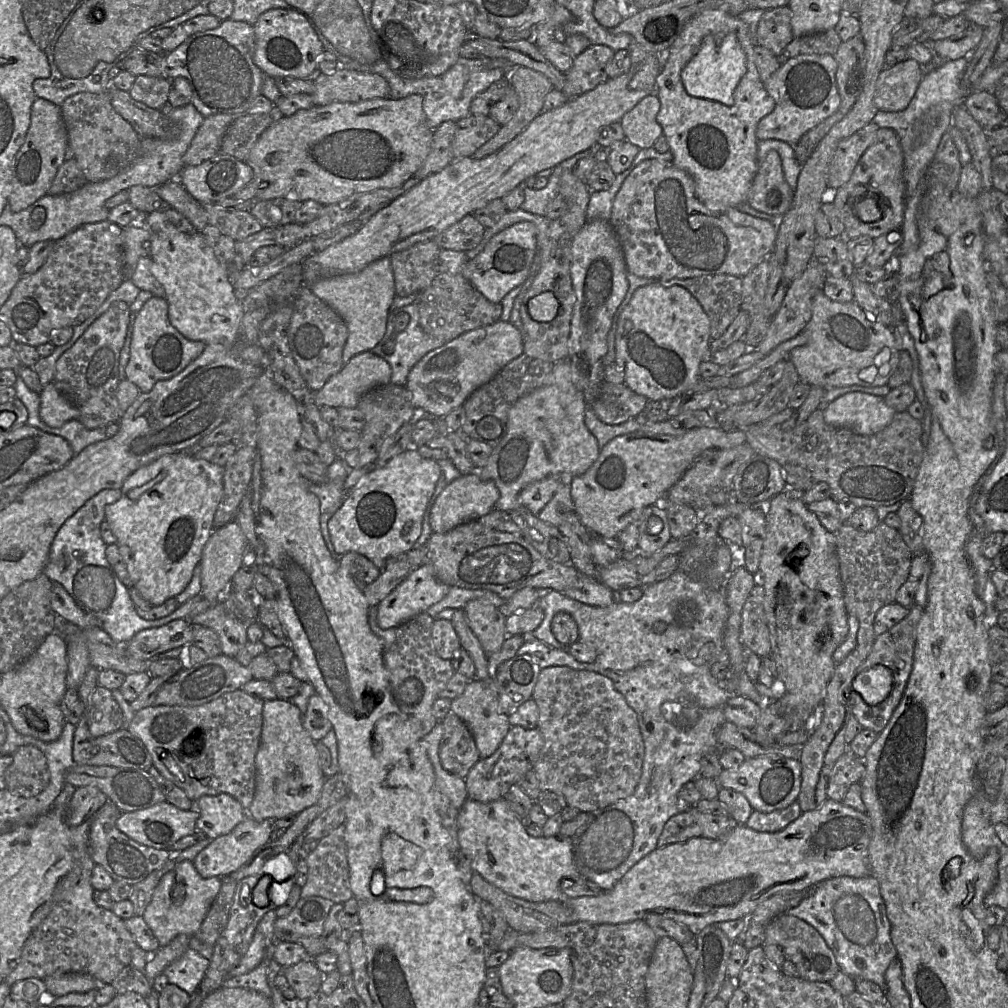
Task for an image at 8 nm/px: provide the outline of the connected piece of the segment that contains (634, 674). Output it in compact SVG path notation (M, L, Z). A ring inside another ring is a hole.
M690 544L680 555L677 570L667 579L643 588L641 598L633 604L615 602L607 607L591 606L551 590L537 603L543 612L541 624L530 635L524 636L524 643L516 655L528 655L541 669L565 666L574 670L591 671L612 680L614 687L625 698L637 714L639 728L644 742L644 759L639 783L630 796L609 806L591 812L586 823L571 837L574 863L582 877L594 882L602 891L611 890L614 885L643 857L657 848L659 836L666 822L682 811L684 805L678 797L682 786L699 776L701 759L708 752L724 751L716 739L717 729L726 721L723 708L729 693L722 683L710 674L711 666L720 662L730 670L729 656L723 644L723 633L729 615L724 588L713 588L692 578L691 573L701 565L703 548ZM681 603L696 605L695 621L689 626L680 626L676 619L676 607ZM555 614L570 614L578 626L579 641L593 647L597 658L592 663L574 659L551 631Z

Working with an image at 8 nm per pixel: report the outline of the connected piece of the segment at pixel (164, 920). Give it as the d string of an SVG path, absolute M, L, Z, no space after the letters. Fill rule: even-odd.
M189 860L177 862L174 869L161 878L142 915L160 946L167 945L179 934L191 937L196 933L220 891L221 882L221 877L201 877Z

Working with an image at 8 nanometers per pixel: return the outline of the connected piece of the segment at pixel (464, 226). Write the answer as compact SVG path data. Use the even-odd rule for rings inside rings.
M469 214L438 234L433 241L441 250L465 252L481 242L484 231L485 227Z

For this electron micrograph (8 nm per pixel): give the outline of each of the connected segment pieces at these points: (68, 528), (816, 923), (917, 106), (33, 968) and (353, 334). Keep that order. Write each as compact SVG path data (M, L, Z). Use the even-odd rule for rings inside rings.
M103 489L86 501L80 509L63 523L51 544L49 557L44 567L44 573L52 582L55 581L60 583L83 612L98 619L99 627L105 630L114 641L128 643L135 634L143 629L162 626L172 620L178 618L185 619L189 616L193 606L202 598L200 585L201 567L199 563L196 565L188 586L175 597L180 604L175 611L168 616L156 620L146 620L140 617L134 608L128 588L120 581L114 568L106 557L107 544L101 536L100 526L103 520L105 520L106 506L116 502L121 495L121 489Z
M871 874L866 877L836 877L826 879L813 886L810 896L785 914L797 917L811 925L825 940L833 952L840 972L854 980L867 980L886 989L885 973L890 963L897 958L897 951L891 939L891 924L880 892L879 882Z
M967 58L954 61L942 61L930 69L922 78L914 97L906 109L898 112L878 110L873 121L880 128L890 128L899 137L904 154L904 182L906 188L905 211L911 195L919 181L927 176L928 167L934 161L942 136L949 131L954 109L963 104L964 87L963 76L967 66Z
M88 846L56 885L49 914L30 934L19 960L4 979L9 986L23 979L44 979L55 973L68 972L89 974L110 984L123 968L130 965L132 951L138 945L123 919L95 903L95 890L91 884L94 865Z
M390 257L377 259L354 274L320 279L309 287L312 293L336 311L346 324L348 336L342 351L343 365L353 356L371 351L382 339L390 305L395 297Z

